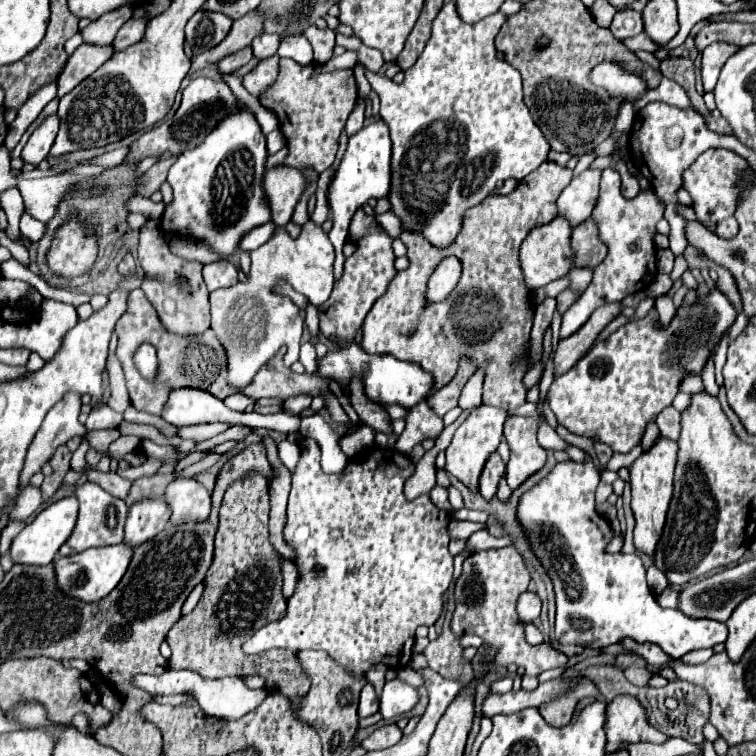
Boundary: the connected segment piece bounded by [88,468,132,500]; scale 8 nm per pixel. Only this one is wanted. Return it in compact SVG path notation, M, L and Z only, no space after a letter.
M92 468L88 470L88 480L100 484L106 492L110 492L112 496L122 498L122 500L126 500L128 492L130 492L130 486L132 486L130 480L124 480L124 478L120 478L114 472L96 472Z

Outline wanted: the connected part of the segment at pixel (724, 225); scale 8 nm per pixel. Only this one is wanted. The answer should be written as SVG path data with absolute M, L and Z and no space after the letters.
M732 216L732 218L728 218L728 220L720 220L716 234L718 234L720 238L734 238L734 236L738 234L738 222L736 222L736 218Z

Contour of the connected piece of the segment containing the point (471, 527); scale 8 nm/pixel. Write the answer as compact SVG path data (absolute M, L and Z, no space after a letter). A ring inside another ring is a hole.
M452 520L448 525L448 534L451 539L467 539L471 534L480 529L487 529L487 525L472 521Z

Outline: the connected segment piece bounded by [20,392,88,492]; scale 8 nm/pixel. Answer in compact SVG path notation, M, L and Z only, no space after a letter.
M66 392L62 400L58 400L54 404L54 408L46 414L38 434L34 436L28 454L26 454L26 462L24 462L24 470L20 476L20 492L26 488L30 476L34 472L40 472L42 464L48 462L48 458L54 454L54 450L68 442L74 436L86 436L86 426L80 426L78 422L78 414L80 414L80 394L76 392Z

